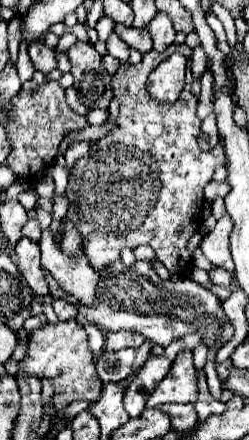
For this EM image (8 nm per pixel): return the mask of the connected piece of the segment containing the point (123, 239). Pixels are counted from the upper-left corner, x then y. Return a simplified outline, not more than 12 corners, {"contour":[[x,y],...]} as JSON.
{"contour":[[188,45],[120,65],[120,117],[70,171],[68,217],[92,267],[150,245],[192,271],[204,185],[188,69],[178,101],[148,73]]}

